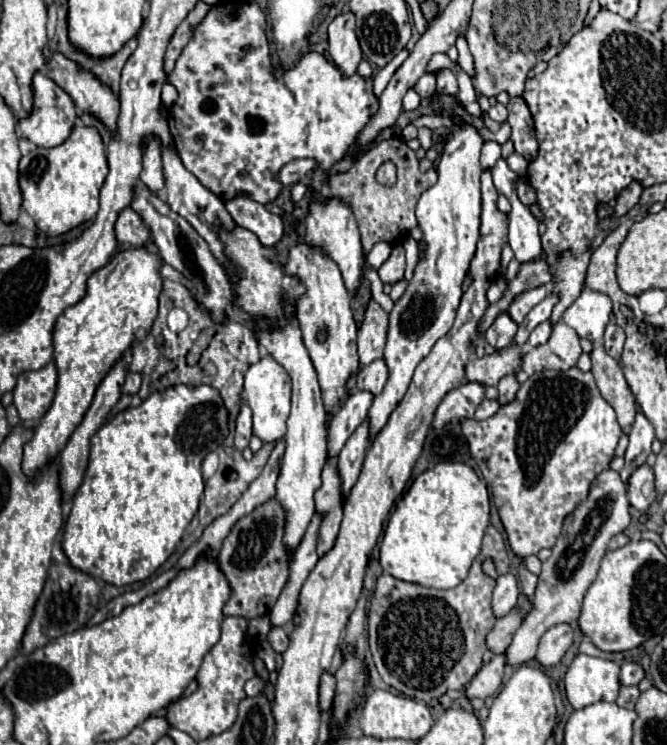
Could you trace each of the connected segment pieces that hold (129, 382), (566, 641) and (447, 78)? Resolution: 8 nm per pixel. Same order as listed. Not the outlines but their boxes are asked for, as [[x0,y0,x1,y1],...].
[[124,372,142,394],[536,624,574,666],[436,70,458,96]]

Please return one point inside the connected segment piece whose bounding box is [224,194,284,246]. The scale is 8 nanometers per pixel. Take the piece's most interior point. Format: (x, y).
(268, 227)

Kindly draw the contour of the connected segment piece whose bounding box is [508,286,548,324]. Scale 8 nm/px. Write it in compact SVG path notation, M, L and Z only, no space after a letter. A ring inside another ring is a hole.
M538 286L538 288L532 288L532 290L526 290L526 292L518 294L518 296L512 300L510 308L508 308L512 320L520 324L520 322L526 318L526 314L530 312L530 308L534 308L540 300L544 300L546 294L548 294L546 286Z

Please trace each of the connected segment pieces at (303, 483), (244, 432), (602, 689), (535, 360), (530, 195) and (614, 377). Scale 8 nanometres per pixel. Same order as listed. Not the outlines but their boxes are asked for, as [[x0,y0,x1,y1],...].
[[258,318,326,552],[234,400,252,450],[564,654,620,710],[522,320,582,374],[518,178,536,206],[590,344,636,434]]

